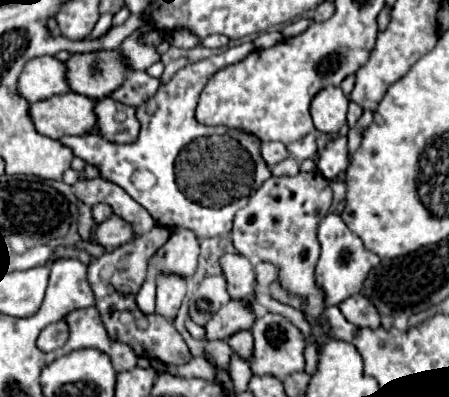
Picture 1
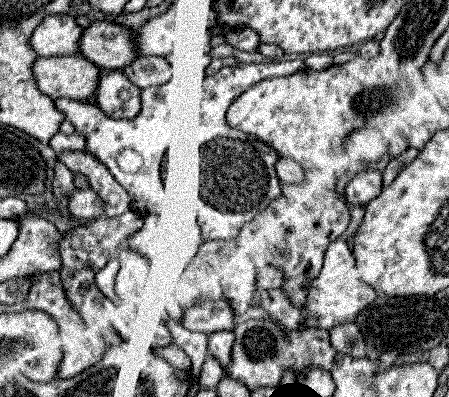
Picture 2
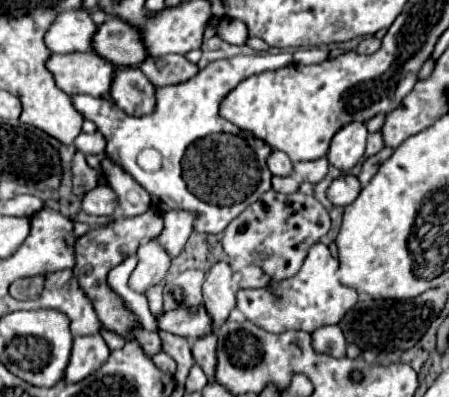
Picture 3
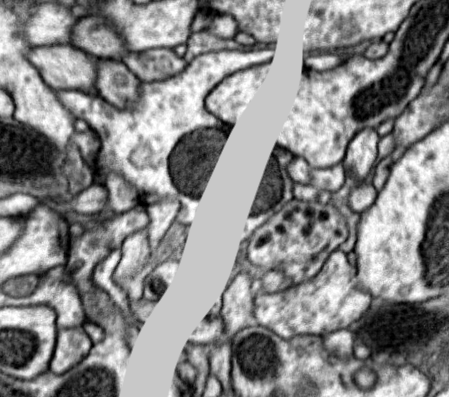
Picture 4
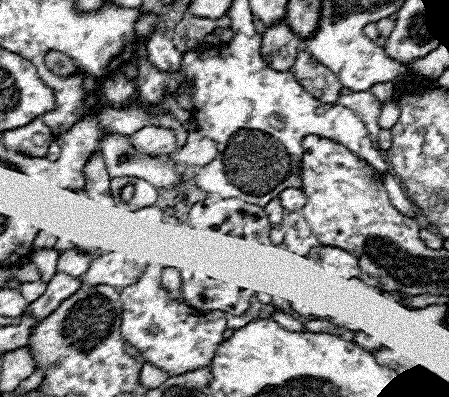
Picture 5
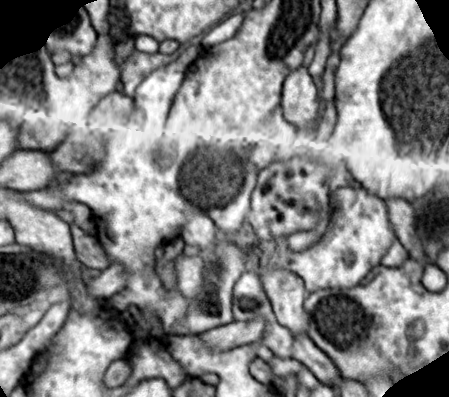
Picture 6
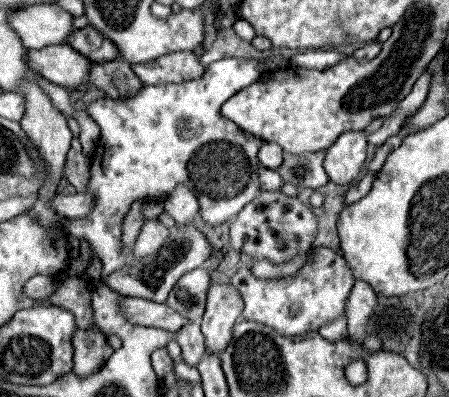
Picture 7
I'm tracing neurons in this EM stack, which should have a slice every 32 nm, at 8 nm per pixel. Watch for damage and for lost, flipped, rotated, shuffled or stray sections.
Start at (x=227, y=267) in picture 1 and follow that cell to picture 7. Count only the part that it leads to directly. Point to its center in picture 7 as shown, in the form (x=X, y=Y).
(x=224, y=303)

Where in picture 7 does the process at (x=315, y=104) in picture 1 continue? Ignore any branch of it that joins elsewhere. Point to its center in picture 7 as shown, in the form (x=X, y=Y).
(x=343, y=161)

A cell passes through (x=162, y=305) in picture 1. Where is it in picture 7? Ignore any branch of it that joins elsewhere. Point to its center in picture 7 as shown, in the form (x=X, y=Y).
(x=154, y=235)

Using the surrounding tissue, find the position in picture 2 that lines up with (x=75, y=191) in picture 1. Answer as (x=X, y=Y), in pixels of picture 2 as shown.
(x=59, y=154)

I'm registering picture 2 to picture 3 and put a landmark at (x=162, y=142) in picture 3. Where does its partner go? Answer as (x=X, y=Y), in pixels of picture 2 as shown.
(x=142, y=144)

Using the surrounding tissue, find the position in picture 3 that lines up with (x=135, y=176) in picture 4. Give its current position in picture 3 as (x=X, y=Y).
(x=143, y=179)

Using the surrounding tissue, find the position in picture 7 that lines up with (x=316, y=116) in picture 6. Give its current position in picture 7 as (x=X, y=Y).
(x=351, y=179)

